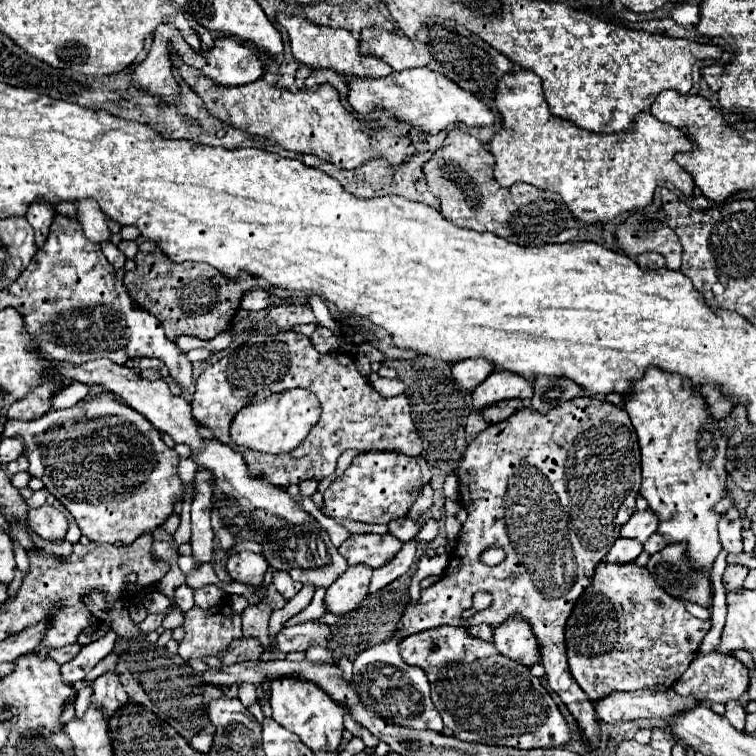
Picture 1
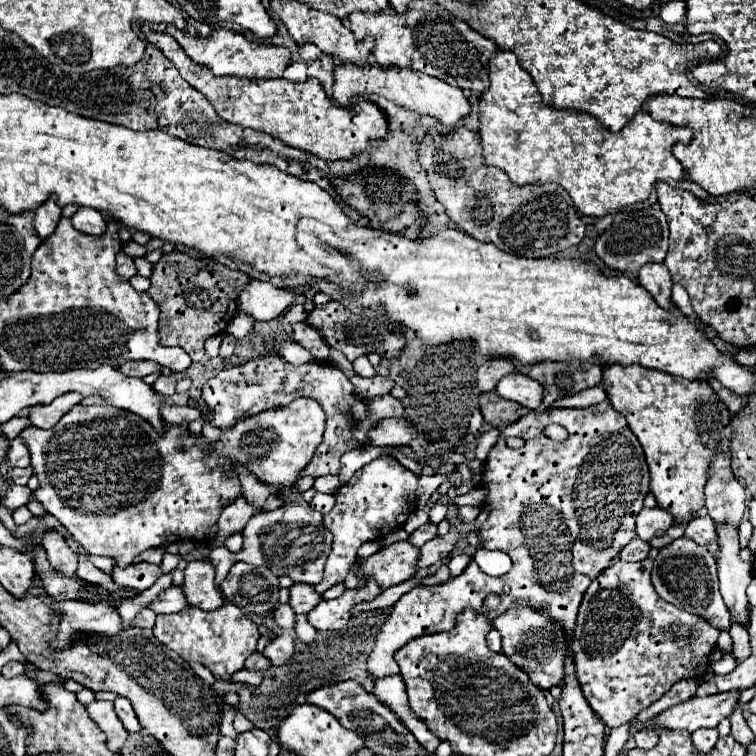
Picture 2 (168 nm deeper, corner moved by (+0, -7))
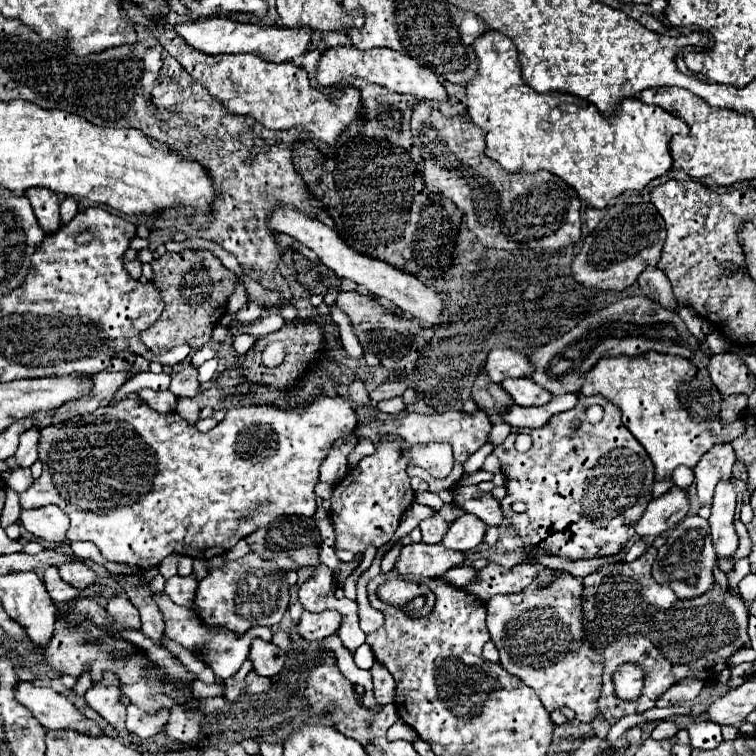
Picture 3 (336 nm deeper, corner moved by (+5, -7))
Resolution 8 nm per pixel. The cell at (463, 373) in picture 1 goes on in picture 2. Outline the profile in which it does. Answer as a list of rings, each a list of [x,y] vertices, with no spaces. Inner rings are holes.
[[[495,357],[495,359],[485,361],[477,369],[477,387],[479,387],[479,391],[493,391],[495,385],[499,383],[499,379],[513,373],[513,371],[515,371],[515,365],[509,359]]]

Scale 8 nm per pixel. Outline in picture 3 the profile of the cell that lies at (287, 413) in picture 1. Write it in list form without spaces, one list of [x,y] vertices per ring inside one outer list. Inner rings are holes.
[[[324,397],[324,399],[316,399],[314,403],[310,403],[308,407],[296,407],[296,409],[272,409],[272,407],[258,407],[258,409],[250,409],[250,415],[246,413],[246,417],[250,417],[248,423],[240,421],[236,415],[228,415],[224,419],[224,431],[222,437],[220,433],[216,433],[216,453],[214,453],[214,437],[210,437],[210,441],[202,441],[202,453],[200,447],[188,447],[188,423],[186,419],[182,419],[176,411],[170,411],[170,415],[162,415],[154,409],[150,409],[146,403],[142,403],[140,399],[124,399],[116,405],[110,407],[100,407],[84,417],[74,417],[66,423],[60,425],[52,425],[52,427],[44,427],[40,431],[40,461],[44,463],[44,471],[42,475],[32,483],[32,487],[28,487],[22,495],[20,495],[20,505],[22,509],[34,509],[34,507],[44,507],[44,505],[58,505],[72,521],[68,539],[70,541],[92,541],[102,555],[108,561],[116,561],[116,563],[124,563],[124,565],[132,565],[132,567],[158,567],[160,561],[168,555],[188,555],[194,559],[212,559],[218,555],[224,555],[226,551],[230,551],[240,539],[244,539],[246,535],[258,531],[258,527],[266,527],[270,525],[276,517],[282,515],[304,515],[304,517],[312,517],[316,513],[316,493],[314,487],[318,483],[318,467],[320,463],[326,459],[326,453],[330,451],[330,447],[334,445],[336,439],[350,435],[356,429],[356,413],[352,411],[350,403],[344,401],[342,397]]]

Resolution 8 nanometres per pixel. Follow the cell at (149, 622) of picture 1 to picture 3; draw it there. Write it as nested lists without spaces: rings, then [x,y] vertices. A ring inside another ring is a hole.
[[[156,593],[156,603],[164,615],[164,621],[166,621],[166,629],[164,629],[164,635],[180,645],[184,645],[186,649],[198,649],[200,655],[202,655],[202,661],[216,673],[218,679],[228,679],[232,677],[240,665],[246,661],[248,657],[248,647],[250,647],[250,639],[254,637],[262,637],[265,641],[271,641],[273,632],[269,627],[257,626],[254,629],[250,629],[246,635],[242,637],[236,637],[234,633],[226,631],[226,629],[210,629],[206,627],[192,609],[188,607],[180,607],[176,603],[172,603],[172,599],[168,599],[166,593]]]

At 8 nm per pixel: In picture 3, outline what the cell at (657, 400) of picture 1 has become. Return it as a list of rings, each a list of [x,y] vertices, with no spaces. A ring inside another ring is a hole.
[[[648,351],[646,355],[618,355],[618,357],[604,357],[600,359],[586,375],[582,385],[582,395],[602,395],[616,403],[622,409],[622,423],[628,427],[628,431],[642,443],[642,447],[648,451],[654,467],[656,467],[656,479],[670,479],[672,471],[678,465],[696,467],[696,463],[702,459],[702,455],[716,443],[728,443],[734,441],[742,431],[746,429],[746,421],[740,419],[736,423],[724,423],[718,419],[720,411],[720,393],[714,387],[710,375],[706,369],[694,367],[684,357],[674,355],[662,355]]]

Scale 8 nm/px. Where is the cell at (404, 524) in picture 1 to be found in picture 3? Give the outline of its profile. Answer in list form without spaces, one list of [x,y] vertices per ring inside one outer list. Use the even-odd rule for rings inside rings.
[[[436,513],[434,517],[430,517],[430,519],[424,519],[424,521],[420,523],[422,541],[424,541],[424,543],[430,543],[430,545],[440,543],[440,541],[444,539],[448,527],[450,527],[450,523],[448,523],[442,515],[438,515],[438,513]]]

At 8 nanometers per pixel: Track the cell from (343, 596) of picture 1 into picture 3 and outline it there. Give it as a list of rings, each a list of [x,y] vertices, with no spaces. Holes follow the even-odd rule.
[[[304,611],[296,623],[296,633],[304,641],[322,641],[324,637],[332,635],[338,627],[340,627],[338,611],[320,611],[320,613]]]

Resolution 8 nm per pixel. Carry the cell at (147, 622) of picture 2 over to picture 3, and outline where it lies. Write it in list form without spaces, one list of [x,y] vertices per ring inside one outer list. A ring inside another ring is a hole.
[[[118,595],[118,597],[110,599],[106,611],[108,611],[108,615],[114,619],[114,627],[116,627],[116,629],[124,629],[124,627],[140,629],[140,613],[138,613],[138,609],[128,601],[126,595]]]

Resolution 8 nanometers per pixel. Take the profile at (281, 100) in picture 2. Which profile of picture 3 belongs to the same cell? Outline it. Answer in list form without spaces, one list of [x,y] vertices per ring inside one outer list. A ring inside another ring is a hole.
[[[166,23],[156,25],[156,37],[162,47],[228,111],[252,115],[268,129],[300,127],[302,131],[312,133],[314,139],[332,145],[360,111],[358,89],[346,87],[338,95],[324,95],[310,87],[306,71],[294,63],[266,63],[264,59],[258,59],[258,55],[202,55],[202,51],[194,51],[194,47]]]

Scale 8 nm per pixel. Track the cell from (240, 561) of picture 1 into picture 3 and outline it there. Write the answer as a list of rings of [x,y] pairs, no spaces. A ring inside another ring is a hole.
[[[248,553],[212,569],[198,585],[192,609],[208,627],[226,627],[234,635],[244,635],[256,625],[278,625],[288,609],[288,601],[290,585],[286,581],[286,573],[278,571],[278,567],[274,567],[268,559],[262,559],[262,555]]]

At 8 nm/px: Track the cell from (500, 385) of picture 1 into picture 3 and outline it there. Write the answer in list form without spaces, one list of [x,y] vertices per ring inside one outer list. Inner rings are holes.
[[[530,377],[506,379],[502,383],[502,387],[508,391],[508,395],[514,399],[514,403],[522,405],[522,407],[538,407],[552,399],[550,391],[546,391],[544,387],[538,387],[538,383],[534,383]]]

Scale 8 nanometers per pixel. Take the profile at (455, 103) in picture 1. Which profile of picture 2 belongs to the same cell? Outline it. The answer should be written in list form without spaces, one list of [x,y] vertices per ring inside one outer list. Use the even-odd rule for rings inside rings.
[[[337,65],[335,67],[335,87],[333,87],[333,97],[341,103],[347,105],[351,99],[357,95],[381,95],[395,105],[401,105],[403,109],[415,111],[419,115],[431,115],[435,117],[443,127],[451,129],[459,119],[467,117],[471,113],[471,103],[463,95],[459,87],[453,87],[441,79],[429,77],[425,73],[413,71],[413,69],[383,69],[383,67],[357,67],[357,65]]]

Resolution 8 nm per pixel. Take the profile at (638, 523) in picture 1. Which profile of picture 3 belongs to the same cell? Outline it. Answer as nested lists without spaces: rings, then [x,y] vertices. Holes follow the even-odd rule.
[[[672,487],[666,495],[656,497],[648,503],[646,513],[636,523],[636,533],[640,537],[658,537],[674,529],[690,511],[688,493],[680,487]]]

